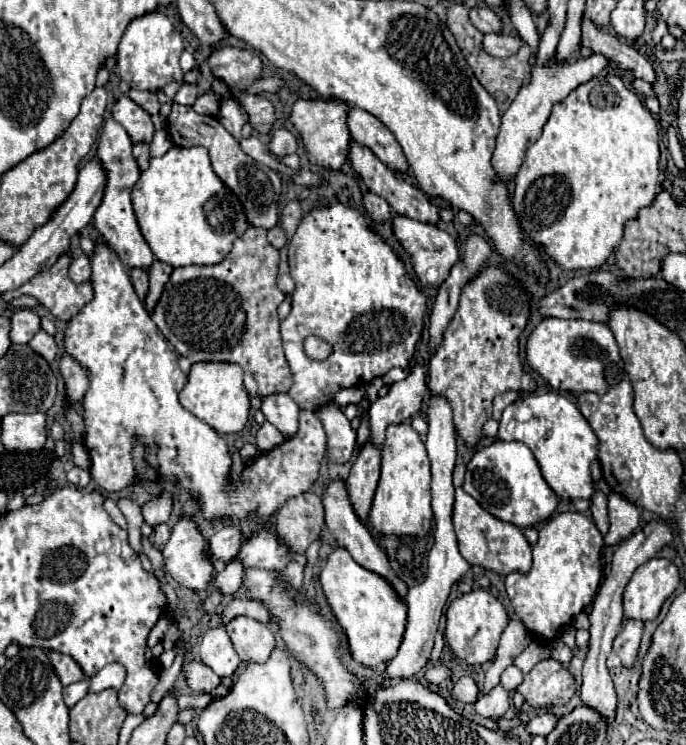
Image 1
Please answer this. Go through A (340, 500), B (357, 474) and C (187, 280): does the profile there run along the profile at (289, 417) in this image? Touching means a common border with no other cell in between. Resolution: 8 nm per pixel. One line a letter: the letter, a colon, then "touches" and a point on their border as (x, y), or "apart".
A: apart
B: apart
C: touches (274, 394)

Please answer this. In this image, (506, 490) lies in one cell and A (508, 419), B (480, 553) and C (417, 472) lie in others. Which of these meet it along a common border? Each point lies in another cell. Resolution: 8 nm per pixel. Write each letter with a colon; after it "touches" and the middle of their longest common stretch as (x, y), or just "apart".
A: touches (536, 462)
B: touches (489, 512)
C: apart

